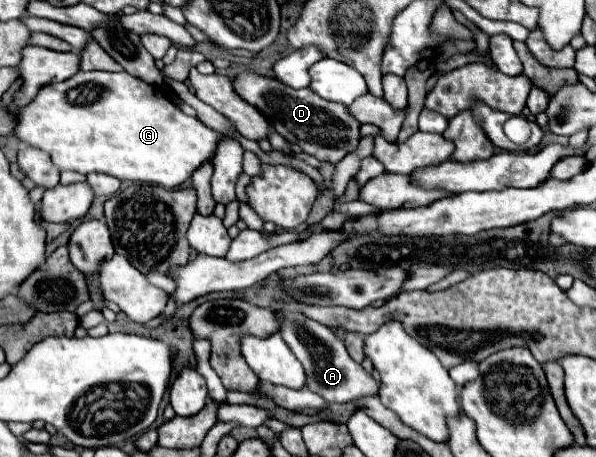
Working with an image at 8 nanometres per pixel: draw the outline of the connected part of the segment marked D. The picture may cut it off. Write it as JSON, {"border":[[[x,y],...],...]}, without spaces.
{"border":[[[241,73],[235,77],[233,87],[241,99],[257,107],[271,127],[283,135],[289,143],[299,145],[307,155],[317,157],[319,161],[339,163],[347,153],[355,151],[359,145],[359,121],[349,113],[349,107],[343,103],[333,103],[311,93],[311,89],[291,89],[271,77],[261,77],[255,73]]]}

